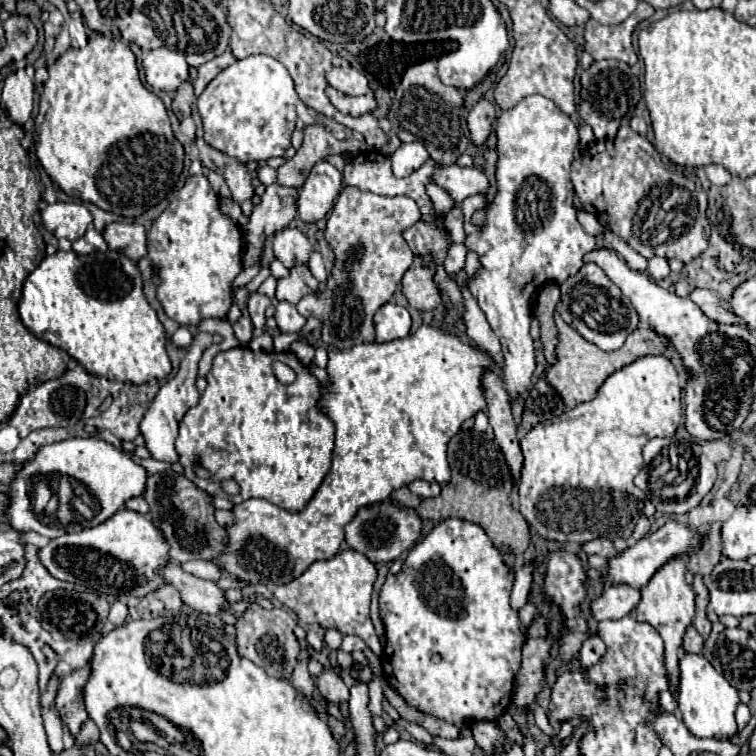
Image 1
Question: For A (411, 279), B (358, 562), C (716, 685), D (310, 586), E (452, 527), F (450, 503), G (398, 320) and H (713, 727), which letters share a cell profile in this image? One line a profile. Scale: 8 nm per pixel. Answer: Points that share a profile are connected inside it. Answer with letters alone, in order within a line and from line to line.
A
B D
C H
E
F
G

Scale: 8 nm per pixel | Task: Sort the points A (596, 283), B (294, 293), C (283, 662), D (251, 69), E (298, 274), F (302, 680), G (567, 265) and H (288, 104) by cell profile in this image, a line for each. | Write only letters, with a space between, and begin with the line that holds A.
A
B E
C
D H
F
G

